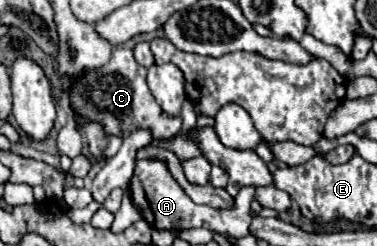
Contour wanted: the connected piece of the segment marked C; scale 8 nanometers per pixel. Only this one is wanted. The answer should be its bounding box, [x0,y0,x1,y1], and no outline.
[67,47,181,139]

